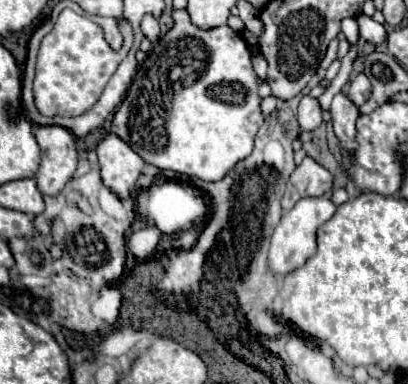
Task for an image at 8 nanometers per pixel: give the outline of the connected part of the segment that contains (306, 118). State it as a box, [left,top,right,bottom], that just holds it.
[298,95,322,131]

